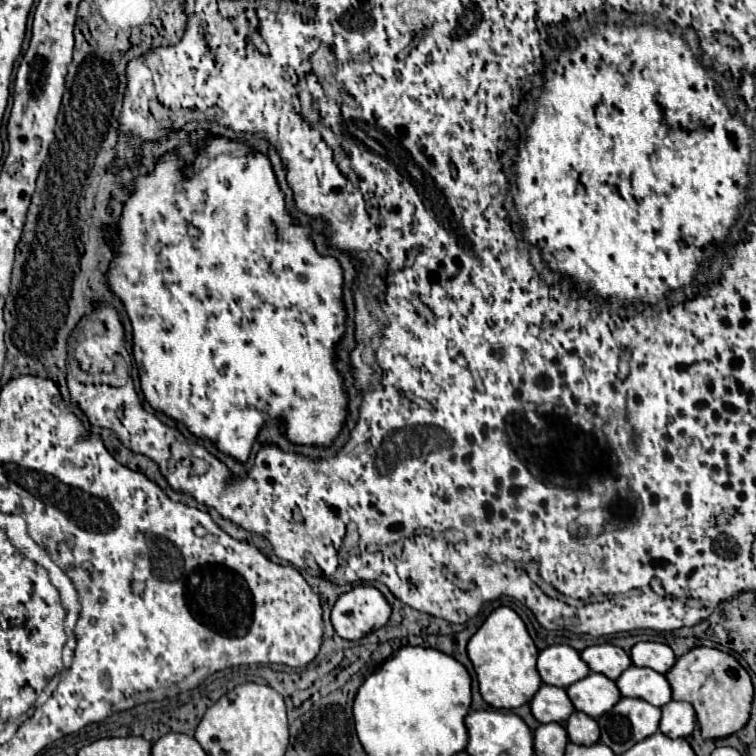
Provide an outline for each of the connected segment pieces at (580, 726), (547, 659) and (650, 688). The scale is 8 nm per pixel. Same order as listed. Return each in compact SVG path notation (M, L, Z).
M574 711L570 715L570 719L566 721L566 731L570 741L578 745L594 745L600 739L598 723L582 711Z
M552 645L540 653L538 671L544 683L566 689L572 683L584 679L590 673L590 667L582 661L580 653L574 647Z
M630 665L618 677L616 685L624 697L644 699L656 707L662 707L668 701L672 701L672 689L670 689L670 683L666 681L666 677L648 667Z

